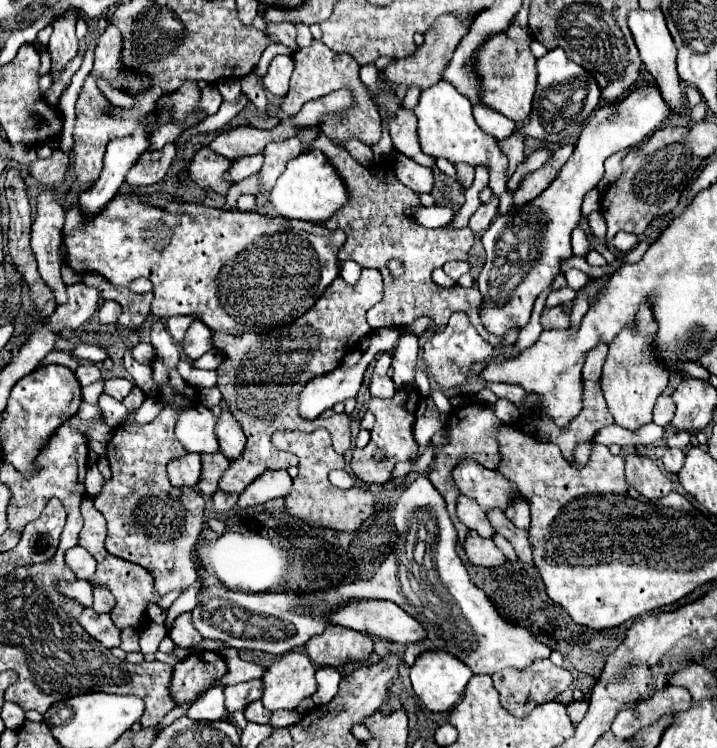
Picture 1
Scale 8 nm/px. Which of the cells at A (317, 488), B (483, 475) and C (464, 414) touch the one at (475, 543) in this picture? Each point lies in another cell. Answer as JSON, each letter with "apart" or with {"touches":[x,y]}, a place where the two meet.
{"A":"apart","B":"apart","C":{"touches":[465,538]}}

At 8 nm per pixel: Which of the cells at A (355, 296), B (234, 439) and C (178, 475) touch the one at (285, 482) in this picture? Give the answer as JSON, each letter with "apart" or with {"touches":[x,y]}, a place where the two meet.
{"A":{"touches":[258,478]},"B":"apart","C":"apart"}

